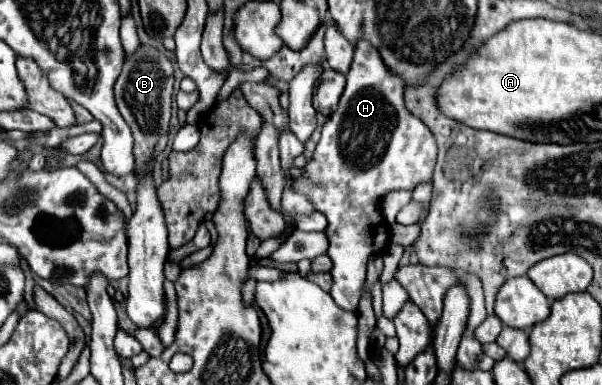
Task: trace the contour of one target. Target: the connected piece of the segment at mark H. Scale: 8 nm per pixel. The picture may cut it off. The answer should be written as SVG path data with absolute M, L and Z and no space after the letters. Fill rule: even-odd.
M360 40L354 50L352 66L346 74L346 88L340 98L338 110L328 118L328 122L322 128L322 138L316 146L316 152L306 166L306 176L302 180L296 180L296 190L306 194L318 212L322 212L328 218L326 236L330 240L328 256L332 258L332 278L334 286L330 290L334 302L348 310L356 312L362 284L366 278L366 264L372 254L384 252L388 246L388 224L382 220L380 214L380 200L390 192L398 188L414 190L418 182L430 180L432 170L436 164L436 138L428 130L420 118L412 116L408 108L404 108L404 82L390 74L380 60L380 54L376 48L372 48L366 40ZM386 230L386 240L380 240L376 234L382 234Z

